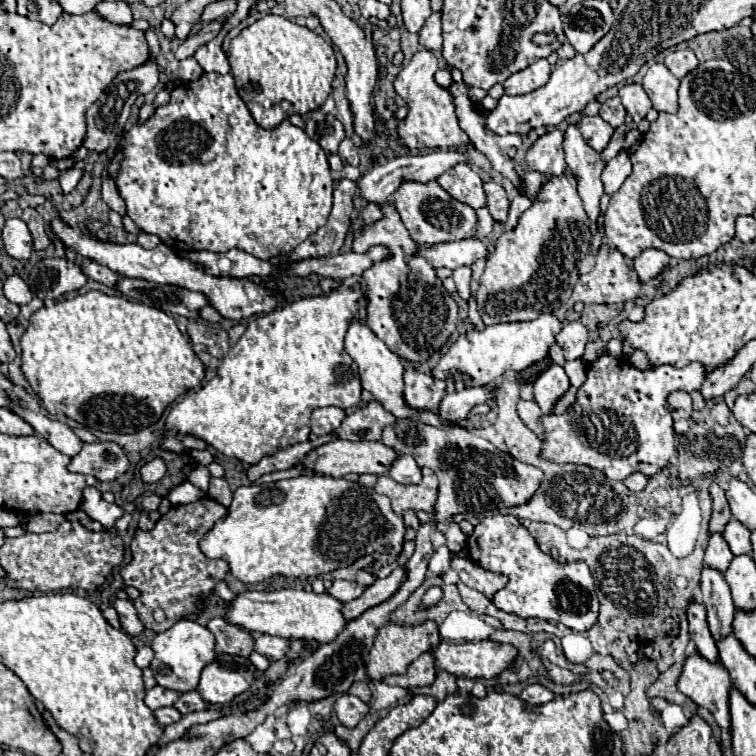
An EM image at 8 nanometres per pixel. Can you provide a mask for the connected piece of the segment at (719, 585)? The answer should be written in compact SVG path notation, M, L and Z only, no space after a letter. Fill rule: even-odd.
M710 566L702 568L700 588L702 588L702 602L708 610L710 632L716 640L720 640L732 632L732 618L736 612L736 606L730 596L730 588L722 572Z

